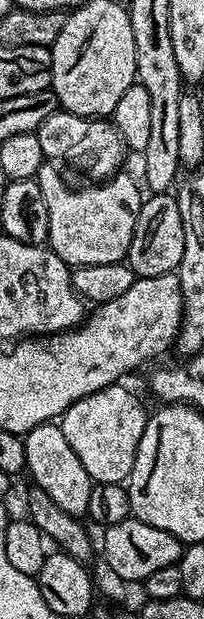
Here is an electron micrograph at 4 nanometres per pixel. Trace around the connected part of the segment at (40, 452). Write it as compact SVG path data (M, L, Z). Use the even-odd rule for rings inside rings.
M46 421L43 425L33 427L23 437L23 446L27 460L26 472L31 473L35 480L32 482L41 491L45 491L45 495L49 495L49 499L53 499L53 503L57 503L61 511L69 511L69 515L82 518L89 507L89 491L93 482L89 471L81 467L77 451L69 447L61 427L55 421Z

